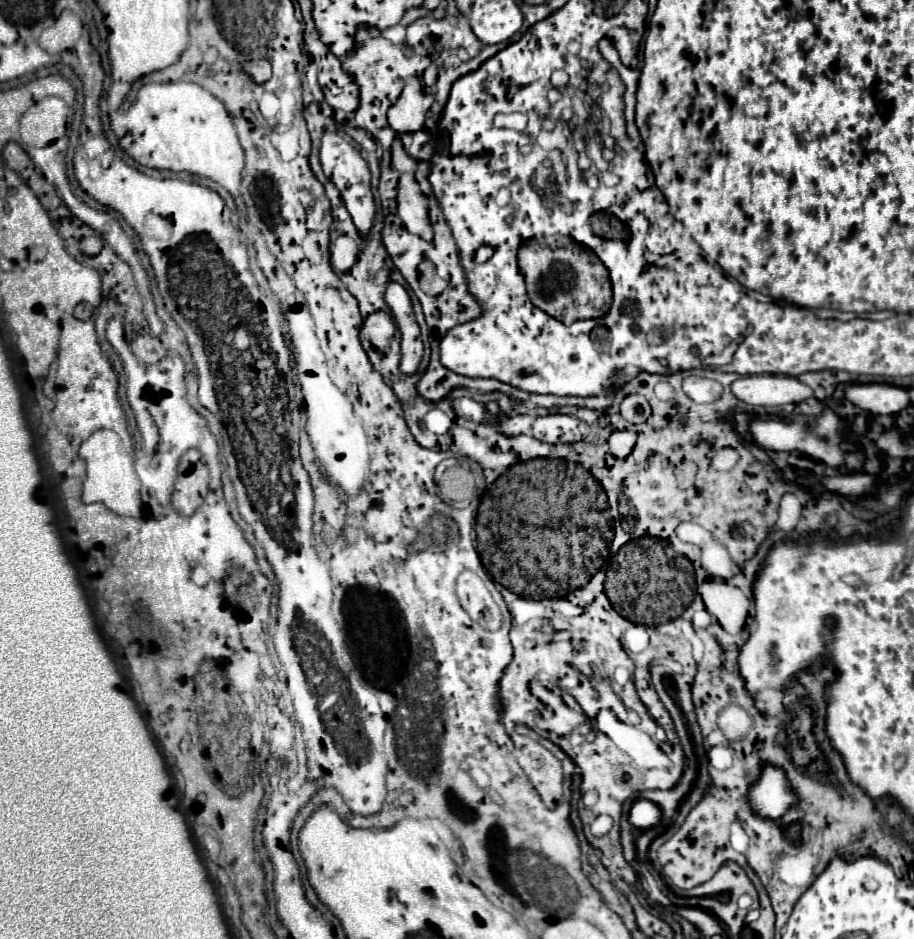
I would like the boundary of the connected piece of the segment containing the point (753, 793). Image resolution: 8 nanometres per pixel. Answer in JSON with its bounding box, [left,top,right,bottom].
[746,762,800,822]

